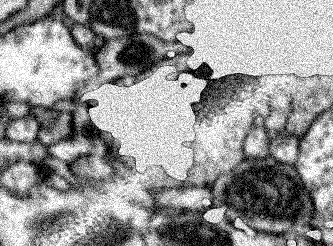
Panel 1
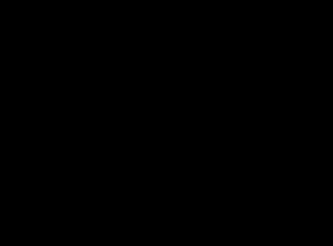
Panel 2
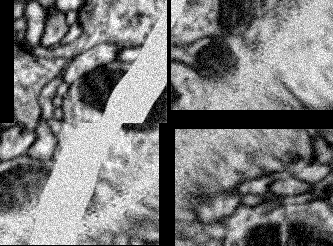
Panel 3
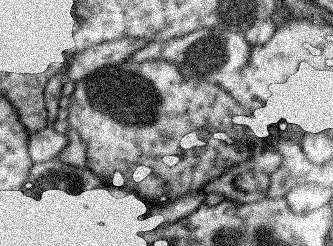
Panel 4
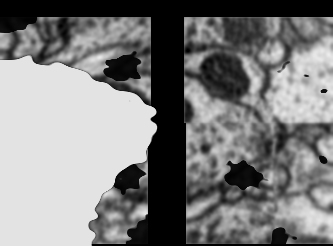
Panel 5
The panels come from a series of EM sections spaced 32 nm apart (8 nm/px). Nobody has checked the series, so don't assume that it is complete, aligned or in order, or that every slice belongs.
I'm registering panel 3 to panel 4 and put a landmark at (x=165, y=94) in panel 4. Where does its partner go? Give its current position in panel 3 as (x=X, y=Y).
(x=184, y=91)

